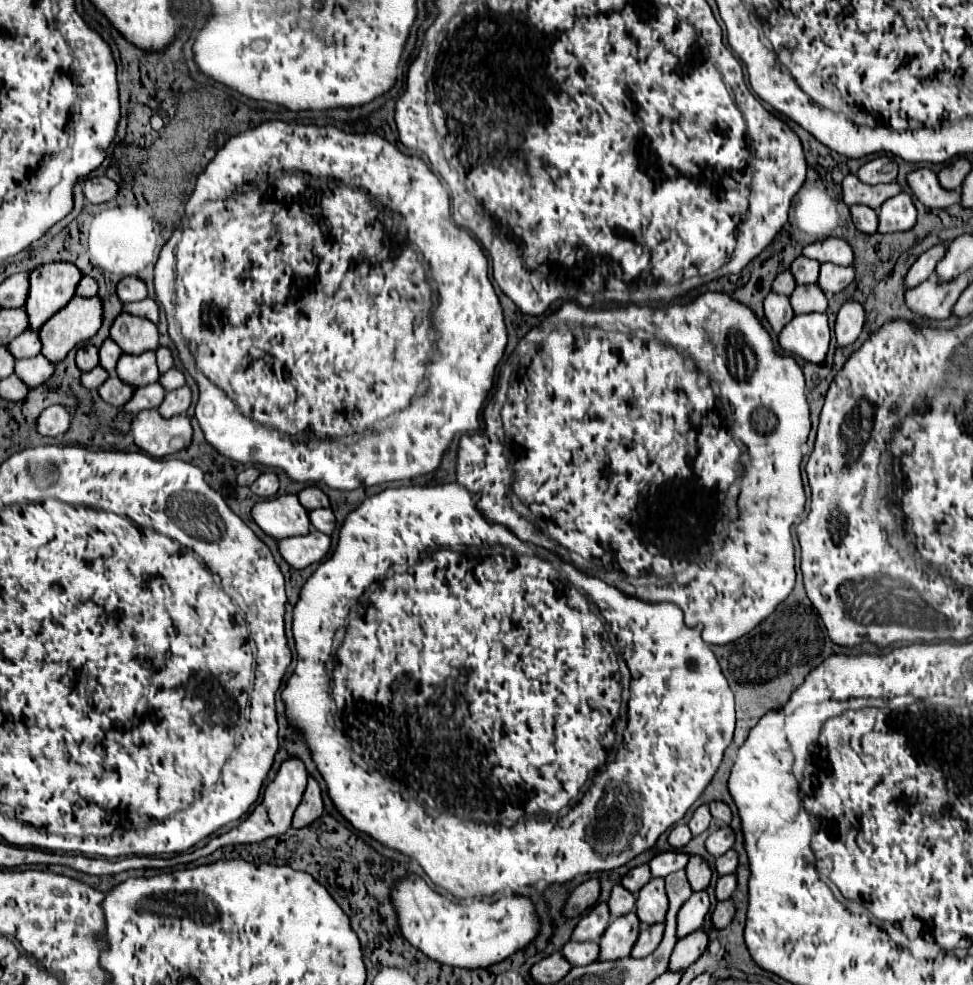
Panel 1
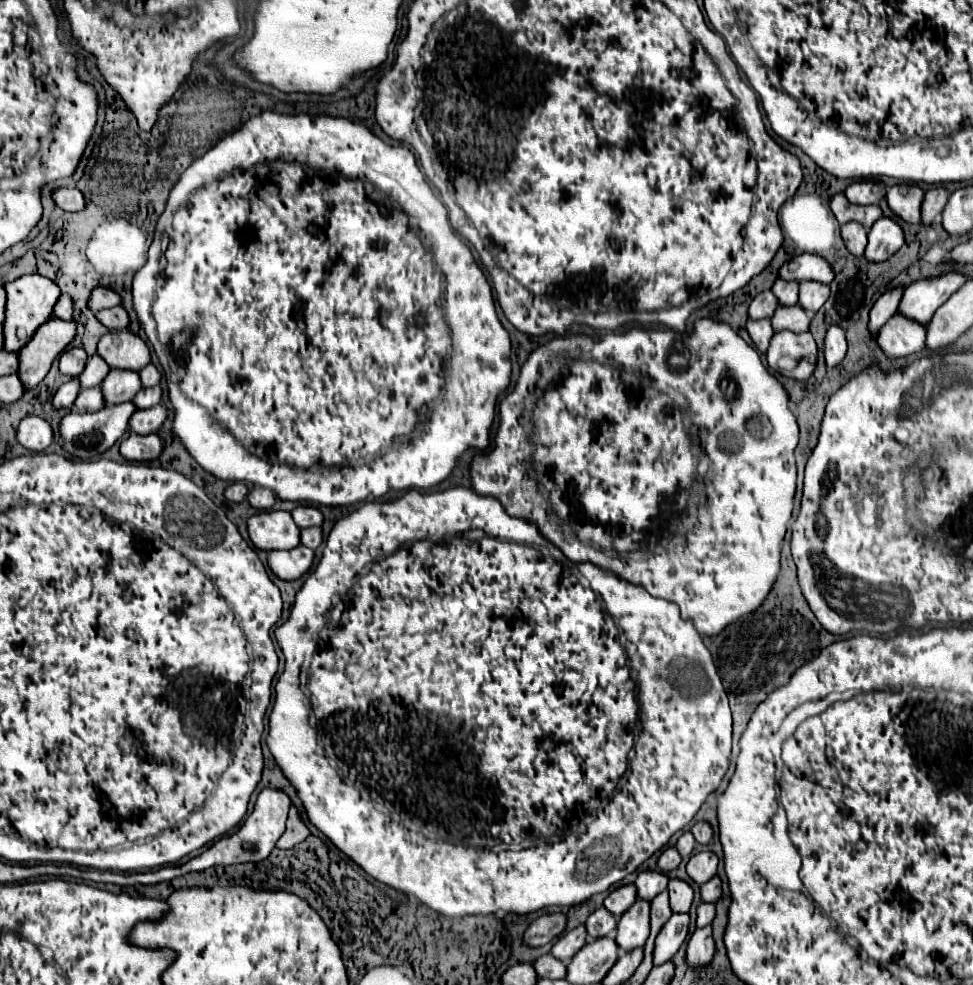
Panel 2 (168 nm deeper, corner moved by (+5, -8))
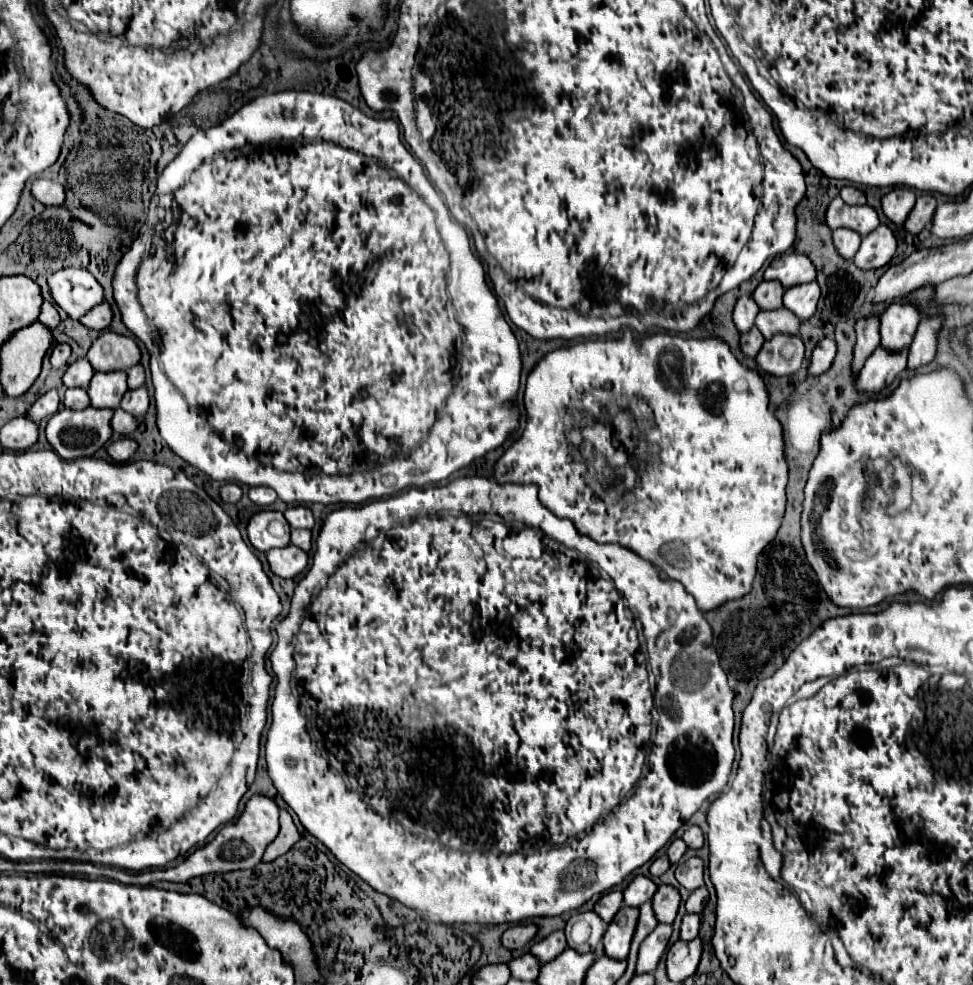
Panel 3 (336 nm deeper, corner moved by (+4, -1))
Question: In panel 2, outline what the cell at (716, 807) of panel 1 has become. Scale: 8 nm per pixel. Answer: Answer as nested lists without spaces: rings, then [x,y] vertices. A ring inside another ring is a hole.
[[[698,821],[690,831],[692,831],[696,843],[700,843],[700,845],[708,845],[710,839],[712,839],[712,829],[706,821]]]

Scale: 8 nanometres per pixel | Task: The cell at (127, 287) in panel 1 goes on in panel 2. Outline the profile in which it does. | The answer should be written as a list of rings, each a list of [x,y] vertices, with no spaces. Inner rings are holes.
[[[94,287],[88,301],[86,301],[86,307],[90,311],[110,309],[110,307],[116,307],[116,305],[120,305],[120,295],[114,293],[112,289],[108,289],[108,287]]]

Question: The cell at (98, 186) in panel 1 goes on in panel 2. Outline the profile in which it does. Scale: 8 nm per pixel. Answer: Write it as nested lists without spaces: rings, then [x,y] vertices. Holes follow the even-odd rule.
[[[70,187],[54,189],[52,199],[56,207],[62,211],[82,211],[84,209],[84,195],[78,189],[70,189]]]

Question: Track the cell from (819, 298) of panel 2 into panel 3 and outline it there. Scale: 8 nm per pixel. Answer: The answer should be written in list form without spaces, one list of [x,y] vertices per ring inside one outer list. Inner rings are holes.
[[[817,282],[787,288],[785,296],[783,296],[783,306],[789,308],[791,312],[795,312],[801,320],[805,320],[815,314],[819,296],[821,296],[821,290],[819,290]]]

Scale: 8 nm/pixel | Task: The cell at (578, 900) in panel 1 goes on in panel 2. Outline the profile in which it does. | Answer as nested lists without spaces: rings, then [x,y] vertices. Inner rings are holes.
[[[562,913],[542,915],[528,925],[528,929],[522,935],[522,943],[528,947],[542,947],[552,939],[556,939],[558,935],[562,935],[564,927],[566,927],[566,917]]]

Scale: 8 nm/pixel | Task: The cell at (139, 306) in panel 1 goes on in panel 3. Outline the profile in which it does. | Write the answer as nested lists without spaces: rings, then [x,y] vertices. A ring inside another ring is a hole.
[[[109,302],[97,304],[93,310],[89,310],[89,312],[81,318],[81,322],[83,322],[87,328],[97,330],[97,332],[109,328],[111,320],[113,320],[113,310],[111,310],[111,304],[109,304]]]

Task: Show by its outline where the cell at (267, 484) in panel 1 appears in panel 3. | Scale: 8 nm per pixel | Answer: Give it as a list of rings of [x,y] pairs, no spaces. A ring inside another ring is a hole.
[[[253,486],[253,488],[249,490],[249,498],[251,498],[257,506],[269,506],[269,504],[275,502],[277,494],[275,494],[271,488],[267,488],[267,486]]]

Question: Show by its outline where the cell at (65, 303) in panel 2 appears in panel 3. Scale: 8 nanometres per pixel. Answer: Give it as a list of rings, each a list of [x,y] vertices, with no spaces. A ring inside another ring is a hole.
[[[50,301],[43,303],[38,321],[45,324],[46,326],[49,326],[51,330],[59,325],[61,320],[54,302]]]

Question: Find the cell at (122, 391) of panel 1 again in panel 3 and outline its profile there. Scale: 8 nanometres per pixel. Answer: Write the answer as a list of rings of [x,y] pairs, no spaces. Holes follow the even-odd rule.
[[[71,388],[71,390],[63,390],[63,406],[67,408],[73,408],[73,410],[85,410],[89,408],[89,396],[87,396],[87,390],[83,388]]]

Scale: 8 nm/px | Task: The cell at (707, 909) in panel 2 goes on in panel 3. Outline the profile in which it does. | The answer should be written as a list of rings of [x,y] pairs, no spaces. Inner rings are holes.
[[[685,914],[683,924],[681,924],[681,938],[691,940],[699,934],[699,926],[701,926],[701,914]]]

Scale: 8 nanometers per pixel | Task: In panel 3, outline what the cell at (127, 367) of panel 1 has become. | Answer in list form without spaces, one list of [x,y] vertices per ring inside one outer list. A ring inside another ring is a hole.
[[[97,372],[87,392],[95,408],[117,408],[121,402],[121,396],[127,392],[127,372]]]

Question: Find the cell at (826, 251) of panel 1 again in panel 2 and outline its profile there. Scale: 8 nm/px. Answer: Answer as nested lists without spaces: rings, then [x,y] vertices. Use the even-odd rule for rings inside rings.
[[[800,255],[794,259],[798,263],[796,271],[788,271],[786,265],[780,267],[778,277],[788,281],[818,281],[818,283],[830,283],[832,281],[832,267],[824,263],[818,255]]]

